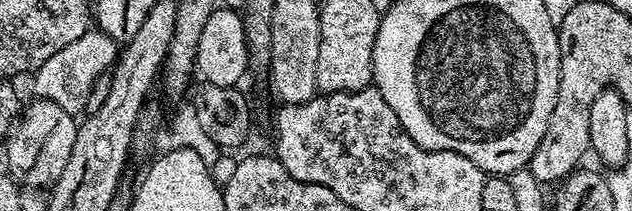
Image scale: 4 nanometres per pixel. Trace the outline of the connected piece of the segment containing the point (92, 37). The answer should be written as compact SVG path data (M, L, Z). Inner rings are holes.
M92 28L81 39L76 39L69 43L69 47L61 47L57 55L45 59L45 63L40 69L34 70L35 94L36 98L52 101L72 115L79 115L87 109L87 100L89 95L100 84L99 76L103 72L115 65L121 54L120 42L115 41L102 29ZM107 69L107 70L106 70ZM80 112L80 113L79 113Z

